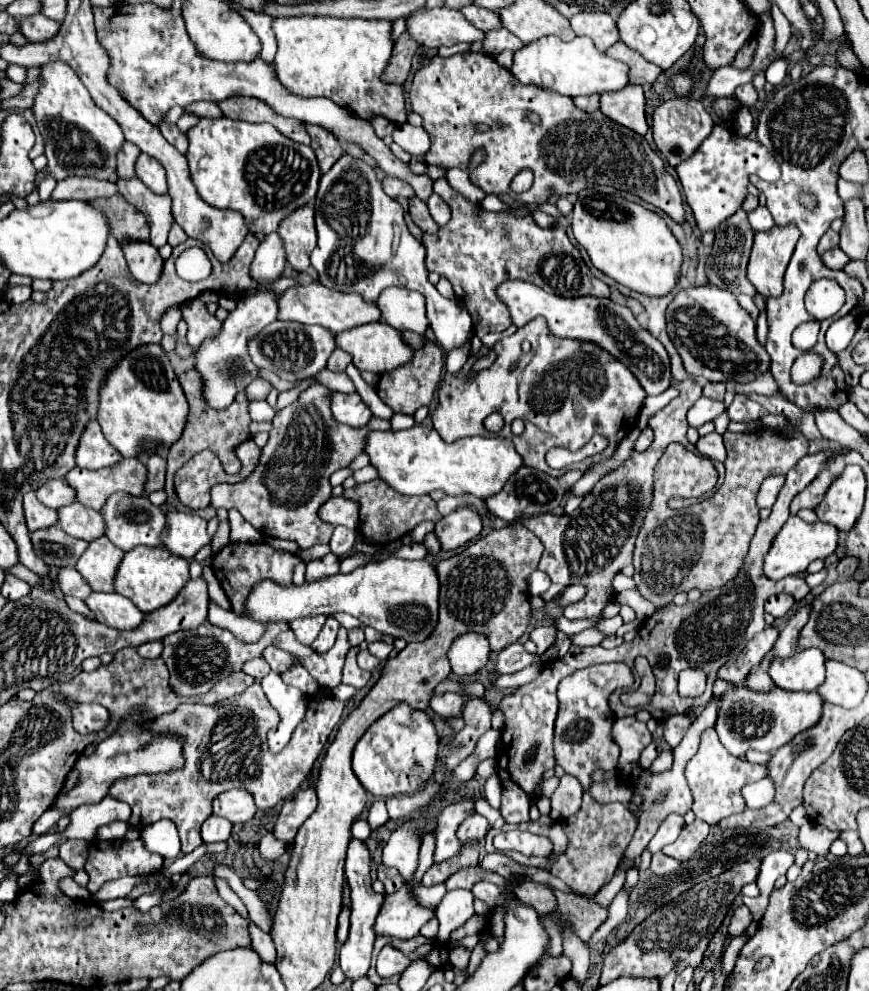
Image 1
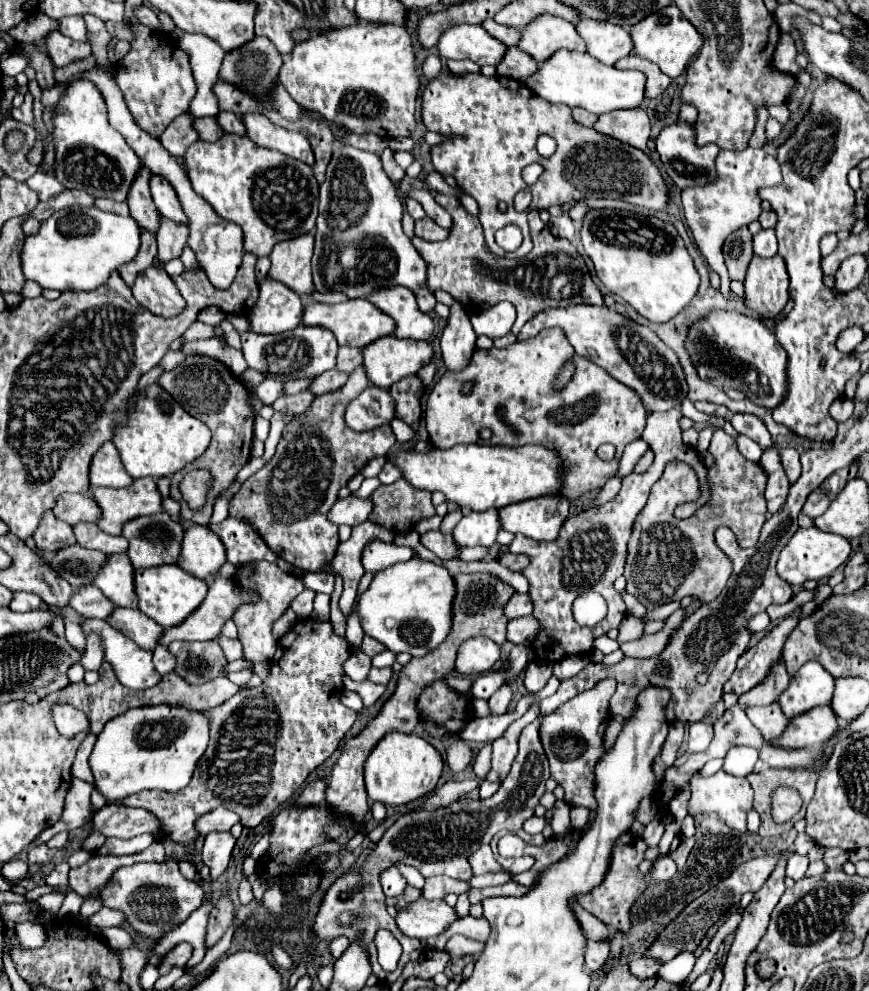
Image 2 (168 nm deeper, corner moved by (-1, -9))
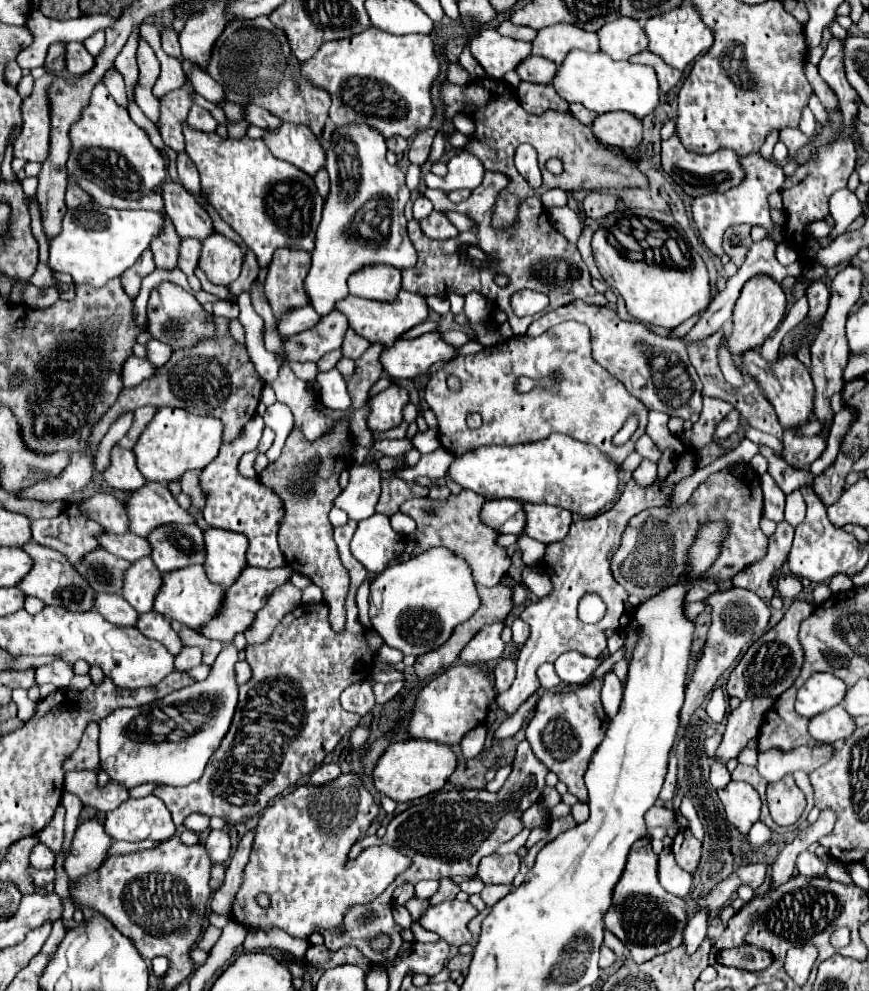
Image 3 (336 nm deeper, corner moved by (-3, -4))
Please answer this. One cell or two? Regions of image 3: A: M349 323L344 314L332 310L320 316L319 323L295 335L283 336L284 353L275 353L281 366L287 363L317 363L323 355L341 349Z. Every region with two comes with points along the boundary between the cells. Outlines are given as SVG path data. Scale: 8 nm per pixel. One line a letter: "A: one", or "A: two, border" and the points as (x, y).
A: one

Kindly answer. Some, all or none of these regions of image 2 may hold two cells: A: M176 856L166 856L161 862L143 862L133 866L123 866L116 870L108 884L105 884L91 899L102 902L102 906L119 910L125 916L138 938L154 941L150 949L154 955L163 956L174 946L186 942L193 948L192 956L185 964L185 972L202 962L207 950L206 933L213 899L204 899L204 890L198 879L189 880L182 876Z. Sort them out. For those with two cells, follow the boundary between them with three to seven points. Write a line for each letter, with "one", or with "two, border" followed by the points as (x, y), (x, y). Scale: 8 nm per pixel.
A: two, border (205, 899), (176, 929), (154, 942)

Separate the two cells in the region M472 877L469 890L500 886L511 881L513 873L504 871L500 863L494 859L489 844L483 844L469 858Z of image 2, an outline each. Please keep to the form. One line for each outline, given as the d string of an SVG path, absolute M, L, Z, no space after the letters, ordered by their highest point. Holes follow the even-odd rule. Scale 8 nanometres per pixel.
M483 844L479 850L473 852L469 858L472 875L483 875L484 873L498 873L503 869L500 863L494 859L489 844Z
M501 870L498 873L484 873L483 875L472 875L469 881L469 890L481 889L492 886L500 886L511 881L513 873Z

